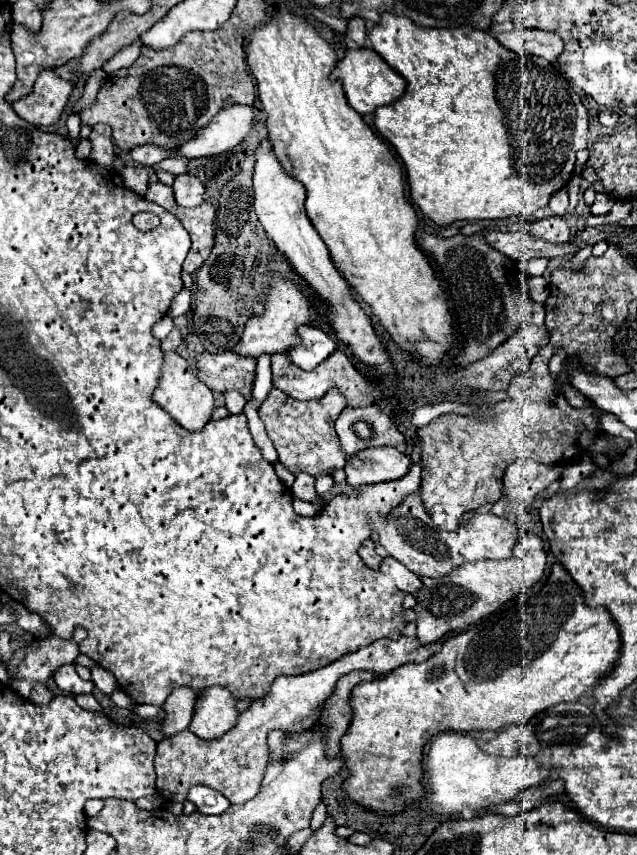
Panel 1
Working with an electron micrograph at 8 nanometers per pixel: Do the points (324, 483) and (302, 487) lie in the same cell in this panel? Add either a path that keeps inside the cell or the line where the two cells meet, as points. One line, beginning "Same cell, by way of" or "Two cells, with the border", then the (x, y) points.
Two cells, with the border (315, 477), (316, 492), (319, 494), (319, 497), (323, 499), (323, 501), (325, 501)

